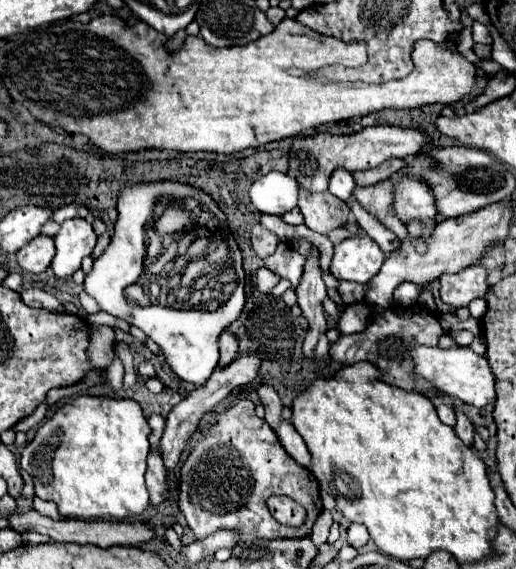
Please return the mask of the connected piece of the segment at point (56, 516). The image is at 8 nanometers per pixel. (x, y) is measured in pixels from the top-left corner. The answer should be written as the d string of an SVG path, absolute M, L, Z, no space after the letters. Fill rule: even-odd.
M34 496L33 508L41 515L50 517L53 520L66 519L59 514L57 506L53 501L41 500L39 497Z

